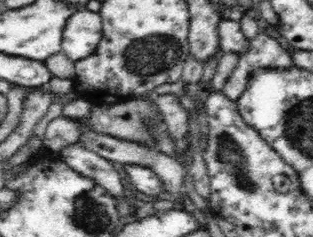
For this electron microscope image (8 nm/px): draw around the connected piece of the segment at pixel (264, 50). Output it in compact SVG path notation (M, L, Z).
M260 26L259 33L249 43L247 52L239 57L234 71L224 83L223 95L236 102L247 89L251 74L259 68L286 70L294 67L290 48L267 26Z

